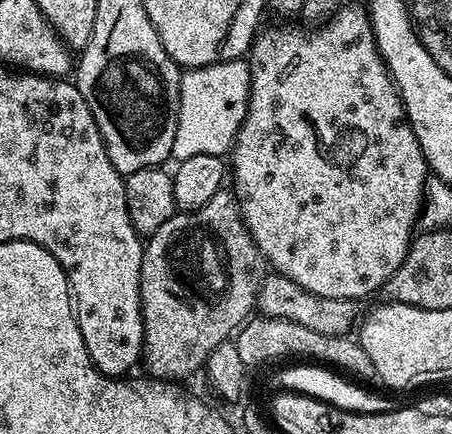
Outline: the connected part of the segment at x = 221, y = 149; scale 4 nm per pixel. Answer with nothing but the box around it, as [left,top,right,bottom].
[171,58,251,159]

